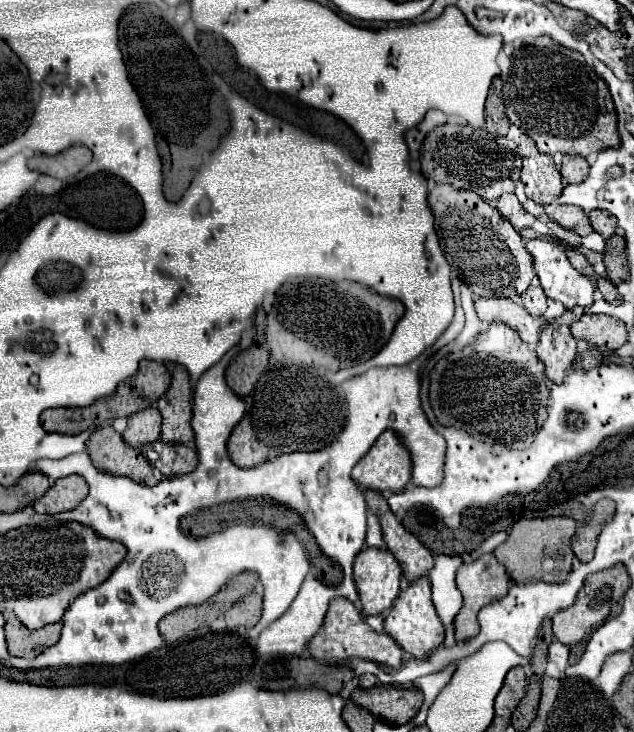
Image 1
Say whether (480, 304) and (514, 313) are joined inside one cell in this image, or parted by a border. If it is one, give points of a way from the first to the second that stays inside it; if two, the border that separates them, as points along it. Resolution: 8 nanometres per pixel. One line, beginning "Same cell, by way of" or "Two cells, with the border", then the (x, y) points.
Same cell, by way of (497, 309)

